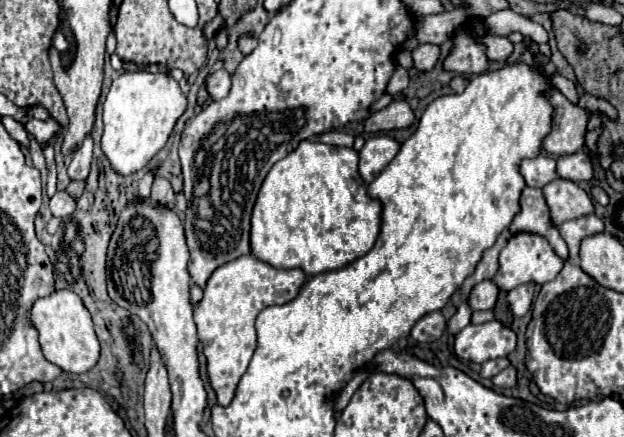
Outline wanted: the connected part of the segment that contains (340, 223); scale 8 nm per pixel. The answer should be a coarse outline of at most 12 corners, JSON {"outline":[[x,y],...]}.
{"outline":[[302,141],[268,171],[250,251],[306,277],[368,253],[358,153]]}

